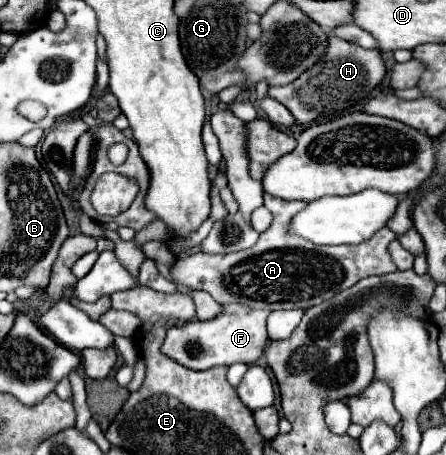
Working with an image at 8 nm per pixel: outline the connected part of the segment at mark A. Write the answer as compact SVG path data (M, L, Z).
M264 195L264 205L272 211L274 223L264 231L252 249L226 253L226 255L206 255L196 253L170 267L176 281L208 291L218 303L242 303L252 309L308 309L314 307L336 293L352 287L364 277L392 273L396 265L388 253L390 241L396 235L384 227L372 239L358 245L314 245L302 237L288 233L288 221L306 207L306 201L286 201L274 195Z

